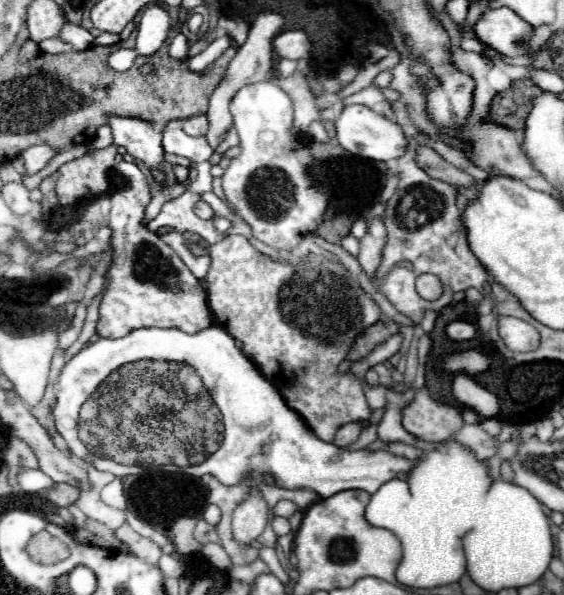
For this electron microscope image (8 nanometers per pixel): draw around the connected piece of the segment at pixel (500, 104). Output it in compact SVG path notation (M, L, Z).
M513 83L509 91L499 93L493 99L489 117L495 123L507 125L511 129L523 129L525 127L525 117L531 109L531 99L541 95L541 89L535 85L527 85L527 83Z

